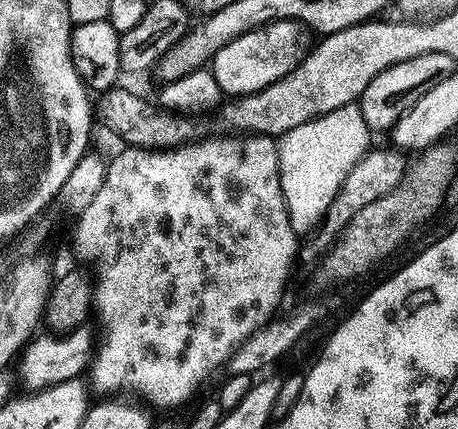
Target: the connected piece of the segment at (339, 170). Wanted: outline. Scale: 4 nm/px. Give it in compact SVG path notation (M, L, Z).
M359 106L343 107L288 132L278 145L281 189L288 220L297 236L315 232L347 175L369 150L370 132Z

